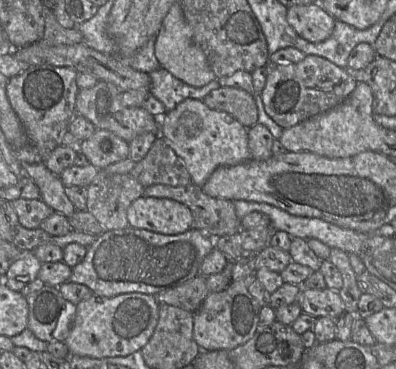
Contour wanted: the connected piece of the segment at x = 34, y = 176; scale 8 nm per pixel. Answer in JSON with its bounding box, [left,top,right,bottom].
[21,163,77,218]

